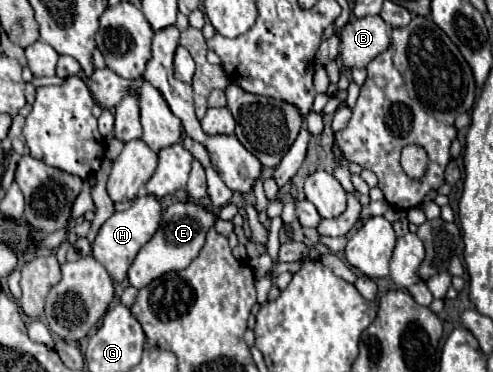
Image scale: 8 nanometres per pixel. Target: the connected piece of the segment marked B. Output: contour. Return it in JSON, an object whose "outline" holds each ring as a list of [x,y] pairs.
{"outline":[[[380,16],[352,18],[338,34],[338,54],[346,68],[366,68],[380,52],[390,46],[392,26]]]}

